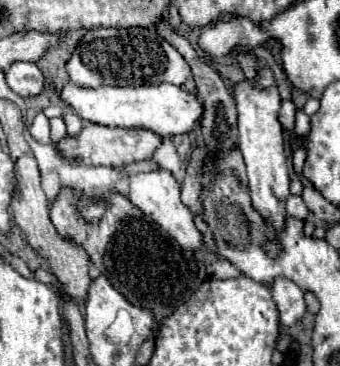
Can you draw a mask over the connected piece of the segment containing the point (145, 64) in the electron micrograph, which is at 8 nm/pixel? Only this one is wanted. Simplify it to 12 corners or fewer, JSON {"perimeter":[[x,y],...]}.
{"perimeter":[[90,29],[74,85],[182,85],[184,57],[156,31]]}

